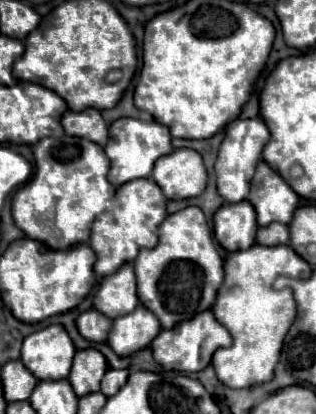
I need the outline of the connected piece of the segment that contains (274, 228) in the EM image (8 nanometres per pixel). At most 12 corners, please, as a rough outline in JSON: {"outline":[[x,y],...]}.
{"outline":[[285,224],[259,228],[257,244],[289,244]]}

